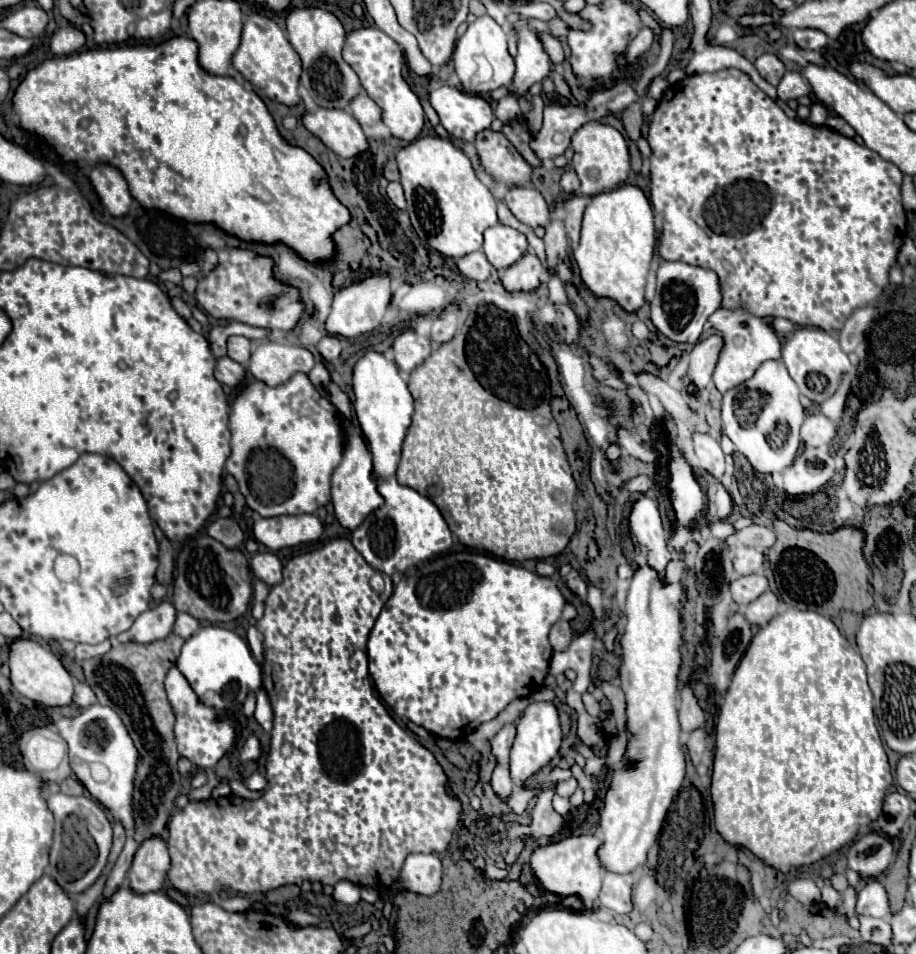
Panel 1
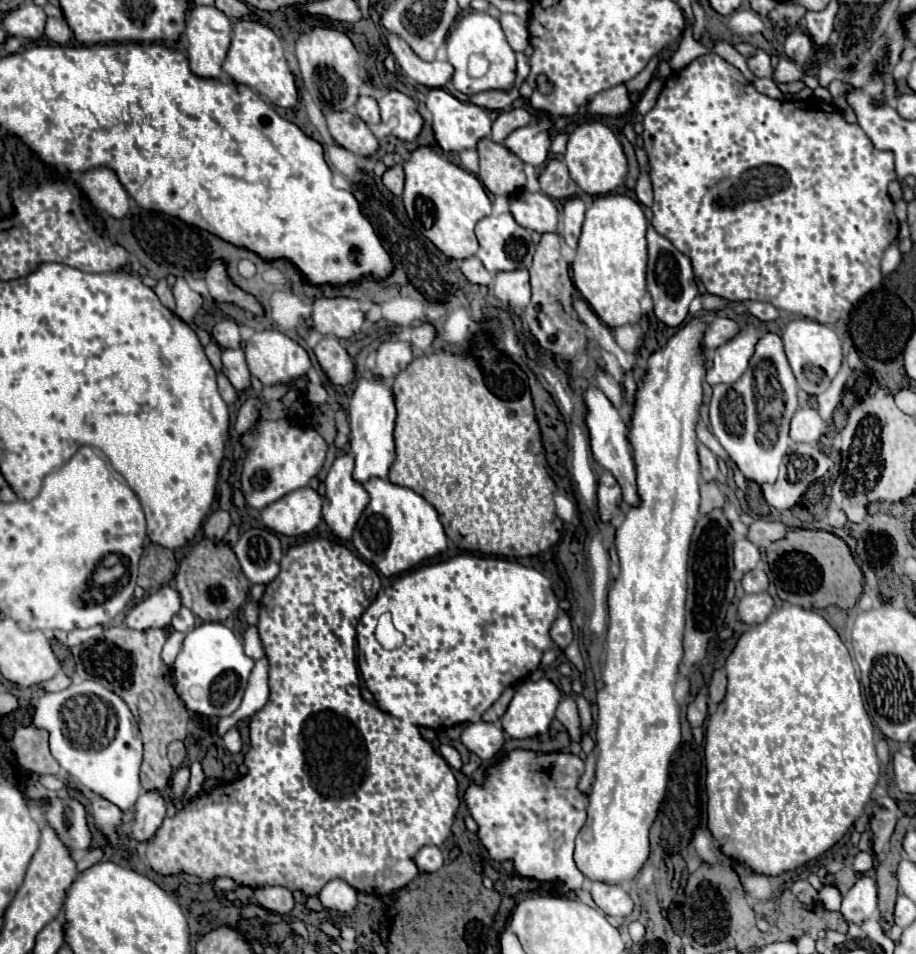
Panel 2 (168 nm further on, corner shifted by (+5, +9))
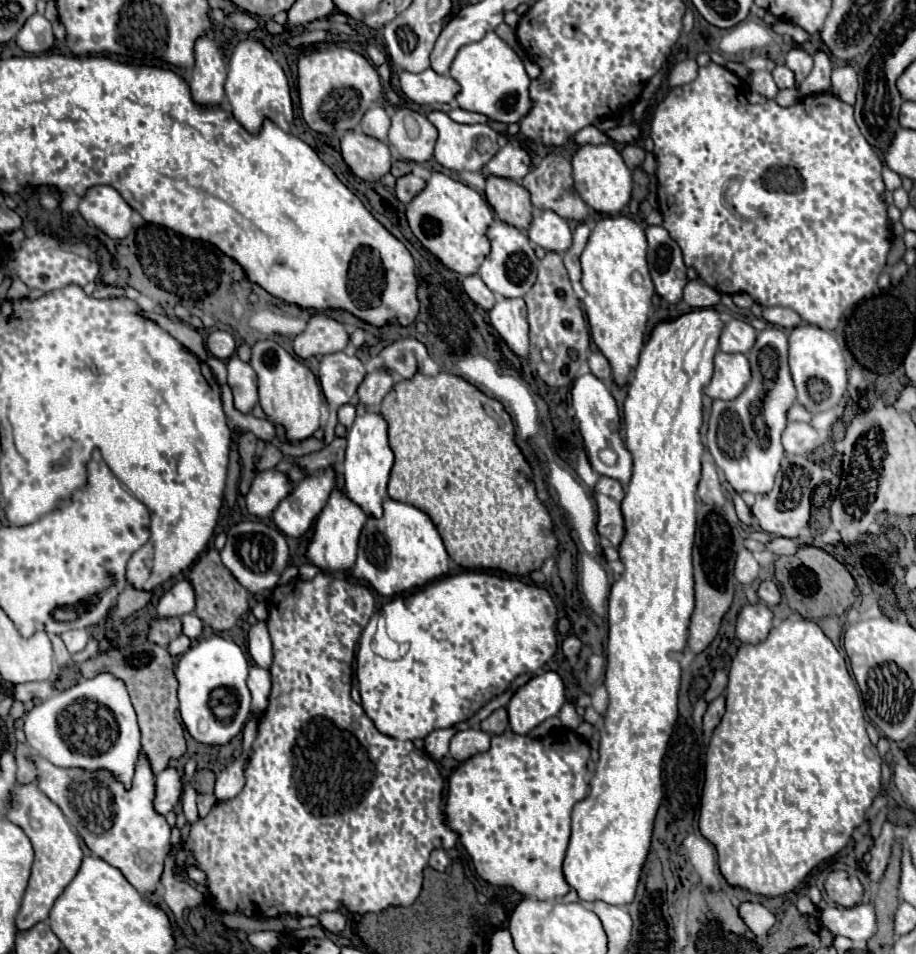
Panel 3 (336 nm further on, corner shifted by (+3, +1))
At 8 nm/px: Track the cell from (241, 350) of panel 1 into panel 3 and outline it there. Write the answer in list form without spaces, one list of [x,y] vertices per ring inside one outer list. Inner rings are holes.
[[[221,329],[209,333],[209,337],[207,337],[207,341],[205,341],[205,347],[207,347],[207,351],[209,351],[213,357],[217,357],[217,359],[221,359],[221,361],[227,361],[227,359],[235,353],[235,349],[237,349],[237,347],[235,347],[235,339],[231,337],[231,333],[221,331]]]

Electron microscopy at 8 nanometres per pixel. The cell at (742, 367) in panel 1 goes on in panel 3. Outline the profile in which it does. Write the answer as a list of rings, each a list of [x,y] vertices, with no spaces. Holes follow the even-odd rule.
[[[717,353],[715,373],[711,383],[705,387],[705,395],[709,395],[711,399],[731,401],[745,389],[749,381],[751,381],[751,369],[747,355]]]

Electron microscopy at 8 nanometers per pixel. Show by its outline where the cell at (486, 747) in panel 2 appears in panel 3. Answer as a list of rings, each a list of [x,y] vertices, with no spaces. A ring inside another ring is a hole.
[[[479,729],[457,731],[451,739],[451,757],[457,761],[465,761],[485,749],[489,749],[489,735]]]

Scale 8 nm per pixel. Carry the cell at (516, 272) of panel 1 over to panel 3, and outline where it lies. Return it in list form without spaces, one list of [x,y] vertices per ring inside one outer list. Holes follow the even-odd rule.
[[[499,299],[489,311],[493,329],[503,337],[509,349],[517,357],[529,355],[529,325],[525,321],[525,301],[523,299]]]

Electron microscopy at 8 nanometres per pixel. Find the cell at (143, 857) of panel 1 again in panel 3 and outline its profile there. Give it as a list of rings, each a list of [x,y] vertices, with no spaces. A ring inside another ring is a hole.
[[[167,767],[157,775],[157,795],[155,795],[155,809],[161,815],[167,815],[181,799],[183,783],[181,775],[175,767]]]

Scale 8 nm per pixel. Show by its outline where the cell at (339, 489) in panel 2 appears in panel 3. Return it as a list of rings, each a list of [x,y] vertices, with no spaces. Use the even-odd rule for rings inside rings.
[[[335,489],[327,505],[323,507],[323,511],[313,523],[313,541],[311,545],[307,545],[307,551],[305,551],[305,557],[309,559],[309,563],[319,567],[323,573],[351,569],[355,565],[357,541],[365,521],[367,521],[367,515],[353,501],[349,501],[341,491]]]

